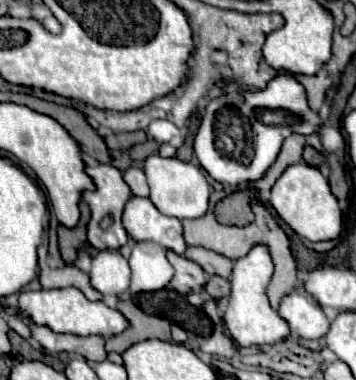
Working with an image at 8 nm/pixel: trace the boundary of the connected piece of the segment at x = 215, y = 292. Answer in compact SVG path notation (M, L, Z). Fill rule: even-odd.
M211 276L209 280L207 280L207 284L203 286L203 290L213 298L213 300L223 300L223 298L227 298L229 296L229 292L231 292L231 288L229 288L229 280L225 280L225 278L221 278L221 276Z

